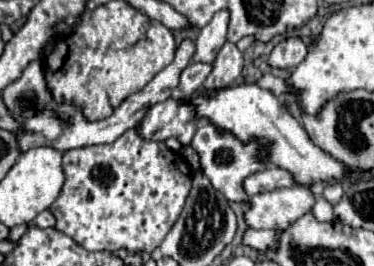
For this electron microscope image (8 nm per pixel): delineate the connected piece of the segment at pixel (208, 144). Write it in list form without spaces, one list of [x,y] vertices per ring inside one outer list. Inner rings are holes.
[[[212,124],[200,126],[192,138],[190,144],[196,154],[200,156],[200,164],[202,164],[202,172],[208,176],[208,180],[212,182],[212,186],[216,190],[220,190],[228,200],[234,202],[246,202],[246,194],[242,188],[242,180],[258,170],[262,170],[266,164],[260,162],[260,152],[262,148],[256,142],[250,144],[242,144],[240,140],[236,140],[232,134],[218,134],[216,128]]]

